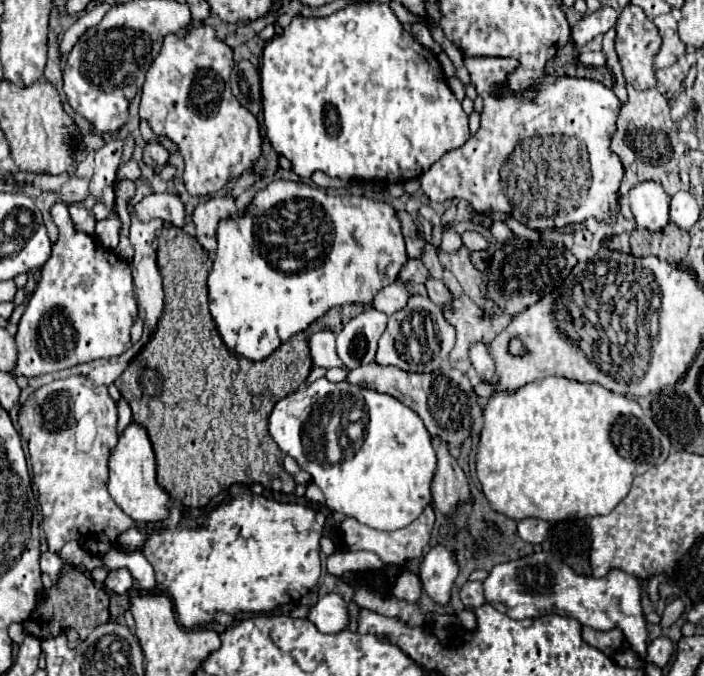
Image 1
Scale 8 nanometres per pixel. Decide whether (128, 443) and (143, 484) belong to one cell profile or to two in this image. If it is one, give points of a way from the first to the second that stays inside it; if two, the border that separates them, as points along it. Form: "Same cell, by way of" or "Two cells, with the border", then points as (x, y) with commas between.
Same cell, by way of (141, 483)

